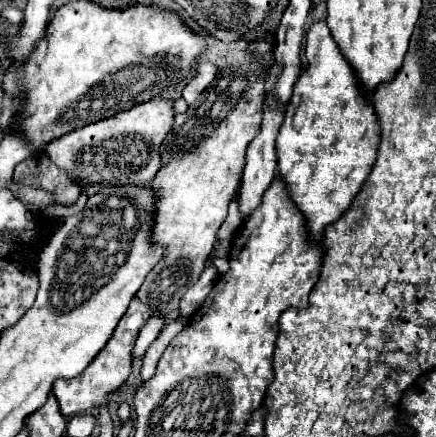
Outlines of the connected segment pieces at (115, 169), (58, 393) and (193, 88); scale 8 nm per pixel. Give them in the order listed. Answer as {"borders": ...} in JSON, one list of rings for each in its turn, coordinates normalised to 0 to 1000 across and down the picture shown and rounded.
{"borders":[[[[356,220],[300,252],[273,256],[255,270],[213,279],[195,293],[167,297],[99,343],[112,362],[144,389],[154,389],[186,435],[209,449],[222,421],[300,421],[300,416],[346,416],[346,407],[369,384],[369,325],[397,293],[397,229]]],[[[305,682],[296,709],[287,714],[287,723],[273,732],[255,778],[245,783],[245,792],[218,815],[218,824],[200,838],[195,851],[186,851],[181,860],[163,865],[163,870],[131,870],[122,879],[122,902],[135,920],[135,938],[144,952],[172,952],[186,947],[213,929],[245,929],[245,906],[255,897],[264,897],[300,856],[300,838],[305,838],[305,783],[323,755],[323,746],[333,746],[333,737],[346,728],[351,709],[346,700],[328,696],[319,682]]],[[[456,142],[447,174],[433,183],[433,192],[420,201],[420,224],[429,229],[429,238],[443,238],[452,229],[452,220],[484,192],[484,183],[493,178],[498,151],[489,142]]]]}

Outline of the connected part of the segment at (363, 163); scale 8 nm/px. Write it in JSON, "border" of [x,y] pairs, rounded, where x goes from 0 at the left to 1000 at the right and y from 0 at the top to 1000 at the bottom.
{"border":[[[727,50],[704,78],[704,160],[686,174],[667,233],[654,252],[649,288],[640,293],[640,311],[631,320],[635,334],[635,394],[654,416],[672,467],[700,490],[700,517],[718,526],[732,545],[741,545],[745,517],[773,508],[773,499],[800,476],[810,449],[823,439],[828,421],[851,394],[851,380],[865,362],[869,334],[869,279],[856,252],[856,233],[823,206],[810,156],[782,128],[764,82],[745,50]]]}

